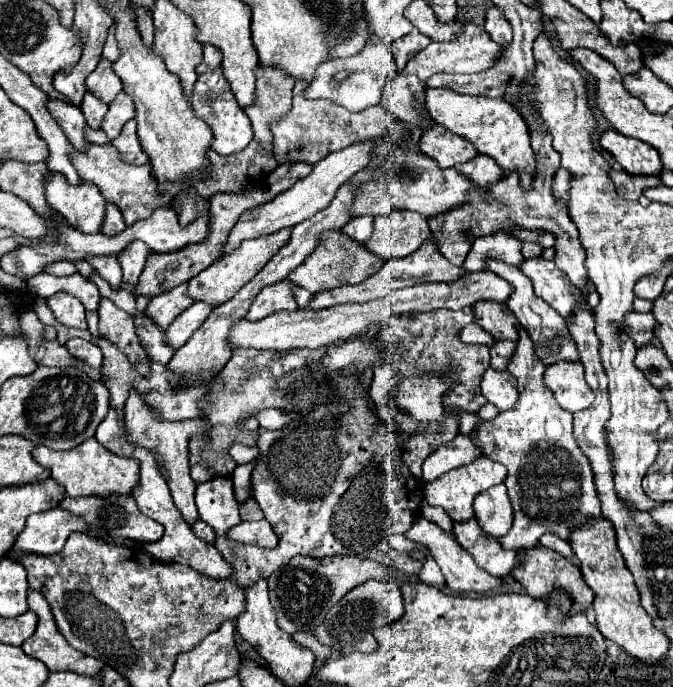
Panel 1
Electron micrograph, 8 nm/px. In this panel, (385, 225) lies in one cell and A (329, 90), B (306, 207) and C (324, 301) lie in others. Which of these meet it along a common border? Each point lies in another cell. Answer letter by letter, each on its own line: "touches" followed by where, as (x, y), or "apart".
A: apart
B: apart
C: touches (409, 253)

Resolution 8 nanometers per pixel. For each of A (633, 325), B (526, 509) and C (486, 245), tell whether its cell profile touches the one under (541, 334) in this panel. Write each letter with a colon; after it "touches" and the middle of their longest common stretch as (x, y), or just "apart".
A: apart
B: touches (533, 344)
C: touches (498, 259)

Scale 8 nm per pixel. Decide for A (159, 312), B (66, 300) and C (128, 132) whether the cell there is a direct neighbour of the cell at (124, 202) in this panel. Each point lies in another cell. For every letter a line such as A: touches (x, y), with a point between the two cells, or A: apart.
A: apart
B: apart
C: touches (127, 161)

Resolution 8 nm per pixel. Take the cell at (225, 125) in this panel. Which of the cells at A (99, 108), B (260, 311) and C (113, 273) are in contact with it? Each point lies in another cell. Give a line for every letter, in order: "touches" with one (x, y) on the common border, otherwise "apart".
A: apart
B: apart
C: apart

